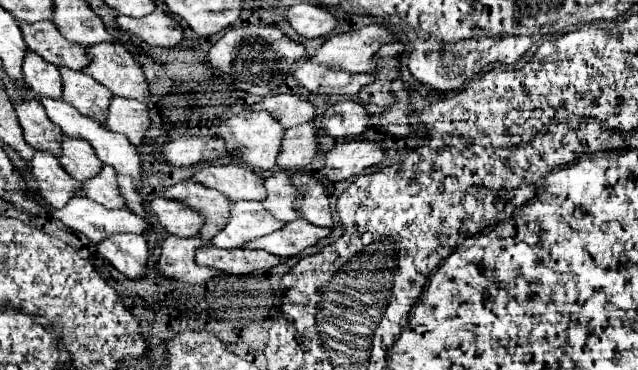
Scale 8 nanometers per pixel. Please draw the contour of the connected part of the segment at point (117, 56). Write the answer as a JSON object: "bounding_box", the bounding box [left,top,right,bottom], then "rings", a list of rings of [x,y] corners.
{"bounding_box":[81,42,149,102],"rings":[[[101,42],[87,46],[87,58],[91,62],[81,72],[93,76],[115,96],[147,102],[149,88],[143,70],[121,44]]]}

